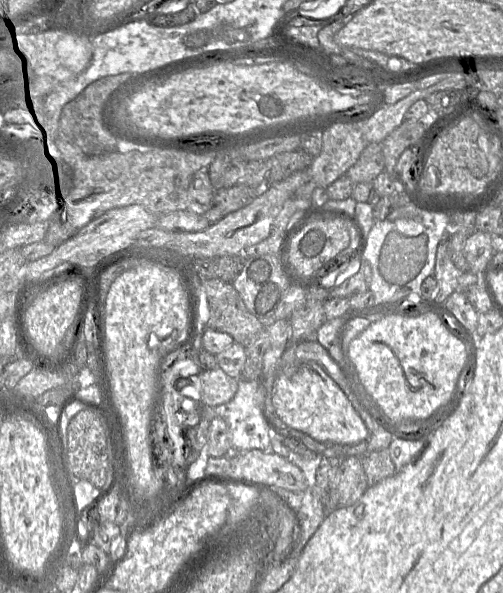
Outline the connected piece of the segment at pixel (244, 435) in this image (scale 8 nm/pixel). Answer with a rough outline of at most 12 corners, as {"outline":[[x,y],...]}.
{"outline":[[239,379],[214,407],[229,425],[233,452],[270,451],[272,423],[260,380]]}

